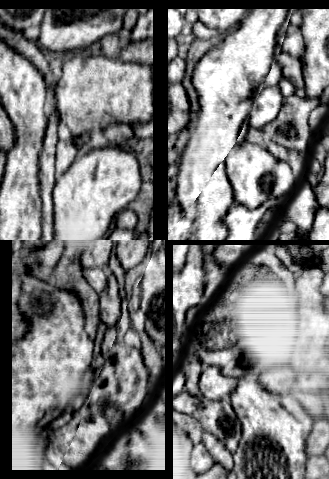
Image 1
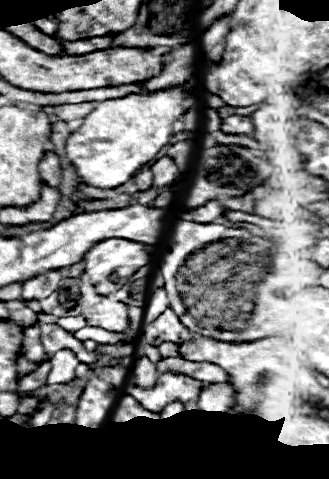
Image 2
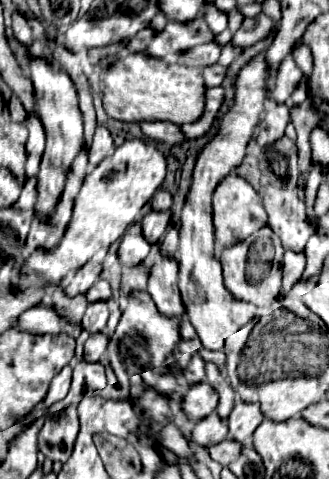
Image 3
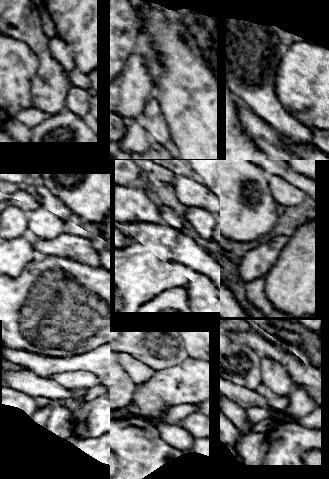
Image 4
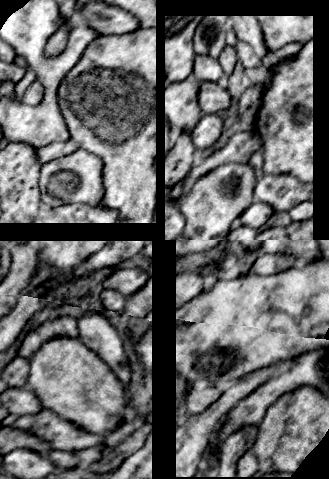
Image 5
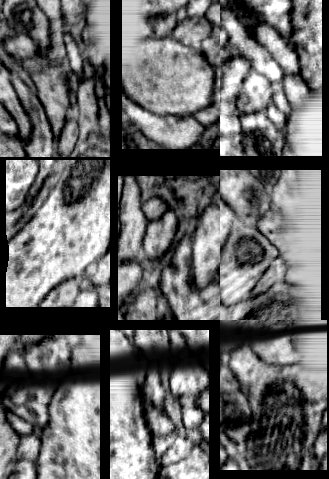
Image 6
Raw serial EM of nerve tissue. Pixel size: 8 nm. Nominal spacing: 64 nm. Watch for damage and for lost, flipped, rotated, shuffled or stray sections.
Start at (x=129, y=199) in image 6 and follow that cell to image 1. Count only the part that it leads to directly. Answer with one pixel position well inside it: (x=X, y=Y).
(x=131, y=251)

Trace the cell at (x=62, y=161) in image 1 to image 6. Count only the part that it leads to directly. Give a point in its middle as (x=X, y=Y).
(x=69, y=137)

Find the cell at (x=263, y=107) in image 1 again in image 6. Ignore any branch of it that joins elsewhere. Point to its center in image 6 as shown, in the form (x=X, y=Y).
(x=257, y=92)

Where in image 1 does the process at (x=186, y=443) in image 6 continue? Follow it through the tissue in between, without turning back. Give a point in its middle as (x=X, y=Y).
(x=202, y=461)

